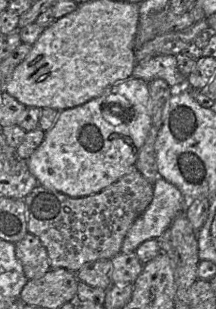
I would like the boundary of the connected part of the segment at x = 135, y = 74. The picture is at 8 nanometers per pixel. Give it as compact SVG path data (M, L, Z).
M158 55L136 63L130 78L139 78L148 84L155 79L163 79L169 86L180 84L186 79L179 72L174 55Z

